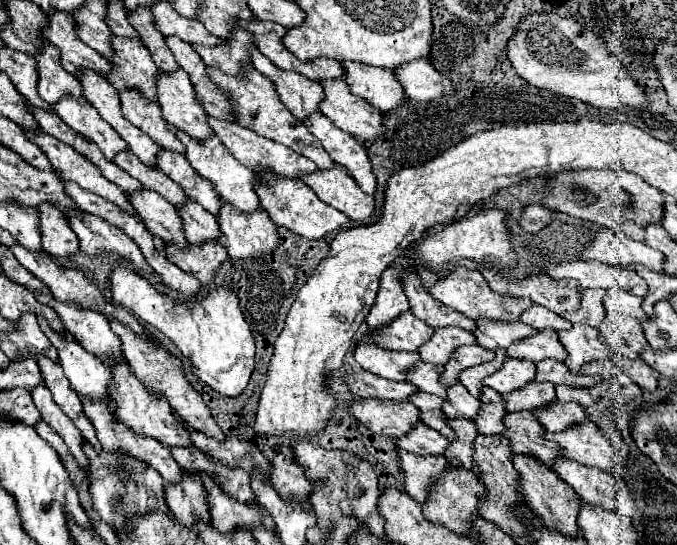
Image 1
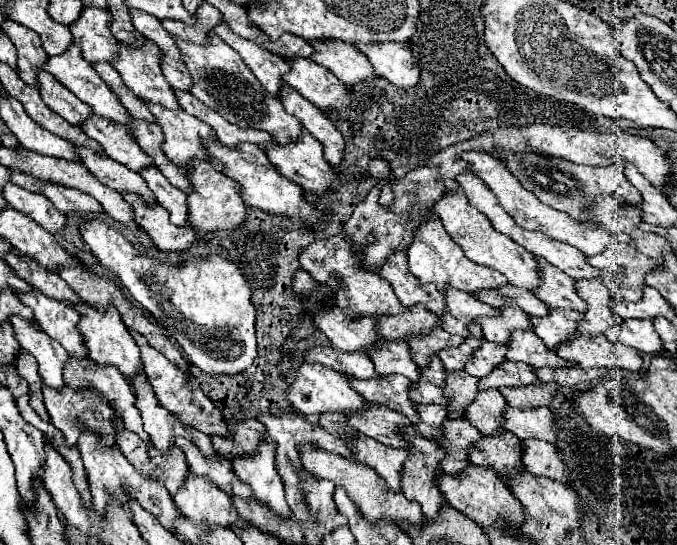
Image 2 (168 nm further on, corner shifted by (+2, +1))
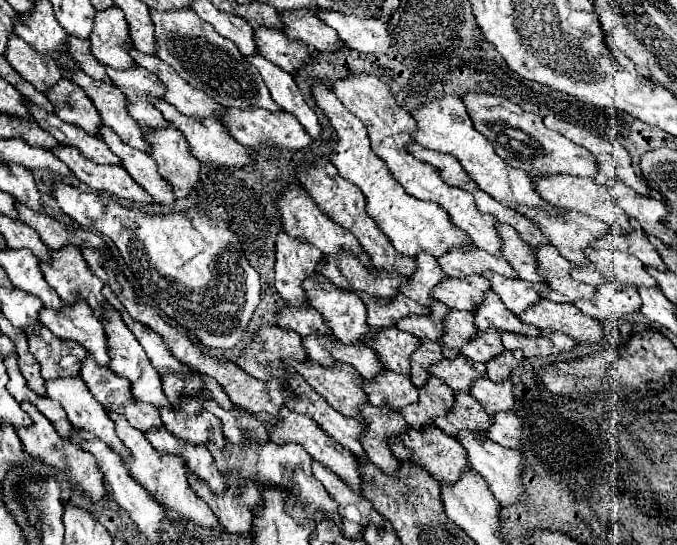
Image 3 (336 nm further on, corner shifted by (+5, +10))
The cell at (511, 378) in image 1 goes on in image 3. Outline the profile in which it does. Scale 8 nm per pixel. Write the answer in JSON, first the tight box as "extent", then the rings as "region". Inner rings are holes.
{"extent":[442,310,478,360],"region":[[[452,310],[446,322],[448,322],[446,324],[448,328],[446,328],[446,334],[442,336],[442,350],[448,360],[454,360],[460,354],[462,346],[478,336],[478,328],[474,324],[472,312]]]}

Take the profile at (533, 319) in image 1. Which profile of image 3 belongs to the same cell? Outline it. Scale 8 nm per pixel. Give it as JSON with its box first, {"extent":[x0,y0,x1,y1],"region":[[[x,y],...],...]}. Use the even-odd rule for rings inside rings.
{"extent":[438,248,518,278],"region":[[[474,248],[474,252],[448,252],[442,260],[438,260],[438,264],[448,276],[454,278],[466,278],[472,274],[482,276],[486,270],[492,270],[504,278],[518,278],[514,268],[510,268],[504,258],[490,256],[488,252],[480,252],[478,248]]]}

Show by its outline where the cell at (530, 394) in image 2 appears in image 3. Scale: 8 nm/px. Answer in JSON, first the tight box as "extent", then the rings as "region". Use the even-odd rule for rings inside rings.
{"extent":[486,350,524,382],"region":[[[506,350],[502,356],[496,356],[494,360],[490,360],[490,364],[486,364],[488,368],[488,378],[494,382],[504,382],[510,380],[512,372],[524,362],[522,352],[510,352]]]}

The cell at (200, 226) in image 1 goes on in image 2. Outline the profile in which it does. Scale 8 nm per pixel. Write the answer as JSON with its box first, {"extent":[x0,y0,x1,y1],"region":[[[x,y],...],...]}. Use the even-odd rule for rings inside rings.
{"extent":[139,165,187,225],"region":[[[151,165],[149,169],[141,169],[139,175],[147,181],[147,187],[153,191],[157,201],[169,211],[173,225],[185,225],[185,221],[187,221],[187,195],[183,191],[179,191],[177,187],[173,187],[155,165]]]}

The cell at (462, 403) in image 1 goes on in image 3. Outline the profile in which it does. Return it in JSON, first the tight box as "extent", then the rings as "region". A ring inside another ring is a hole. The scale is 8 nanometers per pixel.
{"extent":[368,328,422,376],"region":[[[398,328],[376,334],[378,334],[378,344],[368,344],[368,346],[382,356],[386,370],[410,376],[410,356],[422,346],[422,342],[414,334],[402,332]]]}

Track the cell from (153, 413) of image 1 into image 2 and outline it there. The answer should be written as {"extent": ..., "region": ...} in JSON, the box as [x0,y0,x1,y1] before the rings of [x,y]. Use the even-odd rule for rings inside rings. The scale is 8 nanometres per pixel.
{"extent":[73,301,141,379],"region":[[[81,301],[81,305],[73,305],[73,307],[77,309],[77,313],[81,313],[81,321],[79,321],[77,329],[81,329],[81,333],[85,337],[85,347],[89,349],[89,357],[99,365],[115,365],[115,367],[119,367],[119,371],[127,379],[131,379],[137,373],[137,369],[141,367],[141,355],[139,355],[135,339],[125,329],[117,309],[99,311],[99,309],[93,309],[93,305],[89,305],[85,301]]]}

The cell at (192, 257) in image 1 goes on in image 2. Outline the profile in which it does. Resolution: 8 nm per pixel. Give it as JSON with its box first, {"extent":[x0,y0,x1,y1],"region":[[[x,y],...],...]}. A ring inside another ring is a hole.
{"extent":[121,193,197,251],"region":[[[121,193],[123,199],[133,207],[133,221],[153,239],[163,251],[183,251],[197,239],[191,227],[177,227],[169,221],[169,213],[159,203],[147,203],[139,193]]]}

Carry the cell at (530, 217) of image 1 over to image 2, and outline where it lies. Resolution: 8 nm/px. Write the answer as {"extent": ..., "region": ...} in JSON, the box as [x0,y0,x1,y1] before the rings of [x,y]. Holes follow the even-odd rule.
{"extent":[461,151,615,255],"region":[[[467,151],[467,153],[461,155],[461,159],[467,161],[467,163],[471,165],[471,171],[473,171],[479,179],[483,179],[483,181],[489,185],[489,189],[497,195],[501,207],[513,217],[513,221],[515,221],[519,227],[531,229],[531,231],[541,231],[541,233],[545,233],[545,235],[549,235],[549,237],[553,237],[553,239],[557,239],[557,241],[565,241],[565,243],[577,247],[579,251],[583,251],[585,255],[597,255],[597,253],[605,251],[609,243],[615,241],[615,239],[613,239],[609,233],[605,233],[603,229],[589,229],[585,223],[577,223],[577,221],[573,221],[569,215],[565,215],[565,213],[557,211],[557,209],[551,209],[551,207],[543,205],[533,193],[529,193],[529,191],[507,171],[505,163],[499,161],[499,159],[495,159],[493,155],[485,153],[485,151]]]}

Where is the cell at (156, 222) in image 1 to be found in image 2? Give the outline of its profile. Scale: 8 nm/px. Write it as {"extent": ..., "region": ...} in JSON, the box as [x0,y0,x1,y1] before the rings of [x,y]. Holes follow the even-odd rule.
{"extent":[77,147,153,199],"region":[[[77,147],[77,155],[81,157],[83,165],[109,189],[113,191],[135,191],[149,199],[153,199],[149,187],[145,185],[145,179],[139,173],[133,173],[129,167],[117,165],[113,159],[105,155],[93,153],[89,147]]]}

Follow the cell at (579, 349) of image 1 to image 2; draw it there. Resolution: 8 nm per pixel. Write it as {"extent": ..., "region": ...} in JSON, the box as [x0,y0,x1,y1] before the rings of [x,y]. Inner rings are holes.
{"extent":[529,309,583,349],"region":[[[549,309],[549,317],[533,317],[529,315],[529,319],[533,321],[533,333],[537,333],[539,339],[543,339],[543,343],[551,349],[553,345],[571,339],[573,333],[577,331],[579,321],[583,319],[581,313],[577,311],[567,311],[567,309]]]}

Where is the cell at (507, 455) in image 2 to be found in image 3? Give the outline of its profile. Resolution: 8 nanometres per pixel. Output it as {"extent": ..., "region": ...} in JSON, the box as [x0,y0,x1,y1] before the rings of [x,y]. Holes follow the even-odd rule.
{"extent":[434,392,492,440],"region":[[[468,392],[456,394],[454,402],[454,412],[442,418],[434,418],[434,424],[448,436],[458,436],[462,430],[472,430],[488,440],[488,428],[492,416],[482,410],[482,404],[474,400]]]}

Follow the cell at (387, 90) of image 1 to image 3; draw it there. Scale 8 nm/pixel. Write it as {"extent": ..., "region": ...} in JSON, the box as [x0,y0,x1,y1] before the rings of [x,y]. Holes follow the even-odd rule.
{"extent":[282,12,344,52],"region":[[[282,12],[282,20],[286,20],[284,34],[292,40],[302,40],[310,50],[338,52],[344,48],[338,34],[312,12]]]}

